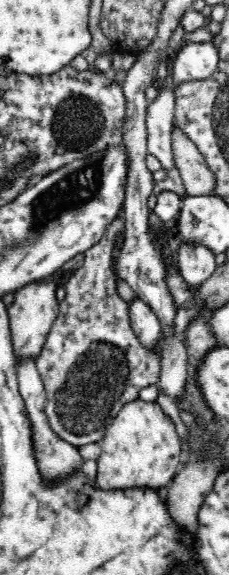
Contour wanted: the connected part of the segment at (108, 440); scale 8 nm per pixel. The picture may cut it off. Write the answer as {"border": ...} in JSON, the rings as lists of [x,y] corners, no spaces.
{"border":[[[138,398],[121,408],[106,427],[102,440],[97,442],[101,453],[97,459],[95,481],[102,490],[166,488],[181,469],[179,458],[183,442],[174,421],[163,413],[156,401],[144,402]]]}

